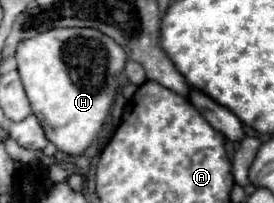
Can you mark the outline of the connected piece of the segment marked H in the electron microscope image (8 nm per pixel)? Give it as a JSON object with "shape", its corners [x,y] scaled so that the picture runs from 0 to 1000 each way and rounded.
{"shape":[[[197,138],[80,197],[58,246],[66,355],[168,680],[234,759],[292,768],[365,670],[460,315],[460,256],[343,138]]]}

